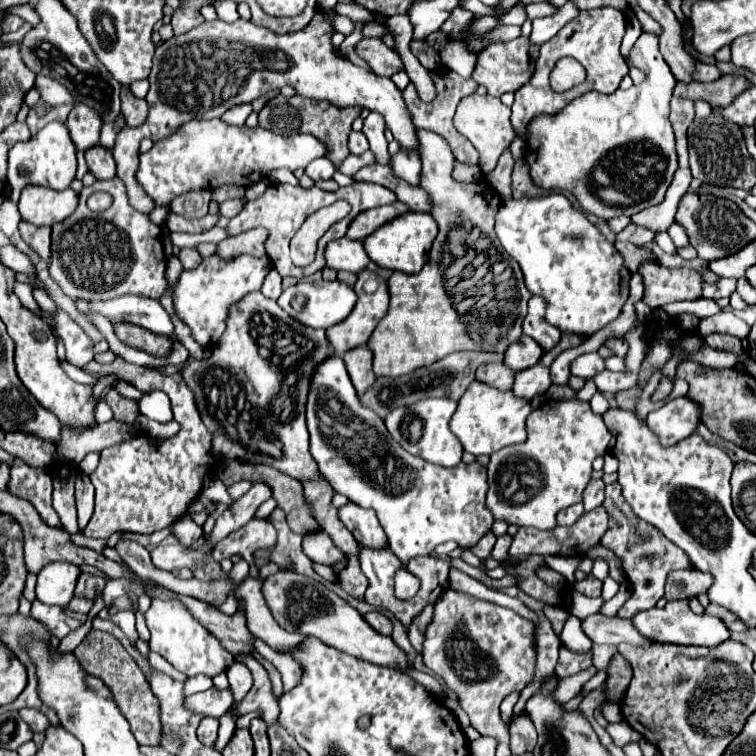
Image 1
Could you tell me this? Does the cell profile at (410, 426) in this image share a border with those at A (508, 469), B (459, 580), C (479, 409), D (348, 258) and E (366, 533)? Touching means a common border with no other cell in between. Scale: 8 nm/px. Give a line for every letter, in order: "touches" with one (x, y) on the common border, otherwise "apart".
A: apart
B: apart
C: touches (453, 433)
D: apart
E: apart

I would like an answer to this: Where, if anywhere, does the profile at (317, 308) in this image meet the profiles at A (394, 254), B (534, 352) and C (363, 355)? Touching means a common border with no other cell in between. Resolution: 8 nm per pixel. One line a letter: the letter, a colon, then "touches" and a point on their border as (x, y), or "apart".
A: apart
B: apart
C: apart

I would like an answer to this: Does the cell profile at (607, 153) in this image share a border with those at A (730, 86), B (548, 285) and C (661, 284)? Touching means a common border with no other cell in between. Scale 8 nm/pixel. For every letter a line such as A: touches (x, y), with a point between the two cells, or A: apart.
A: touches (673, 88)
B: touches (580, 209)
C: apart

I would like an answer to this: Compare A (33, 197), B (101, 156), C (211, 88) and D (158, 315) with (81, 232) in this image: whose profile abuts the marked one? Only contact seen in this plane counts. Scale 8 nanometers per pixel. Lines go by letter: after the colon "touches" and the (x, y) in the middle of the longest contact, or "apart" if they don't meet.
A: touches (70, 215)
B: touches (105, 179)
C: touches (128, 199)
D: touches (117, 297)

